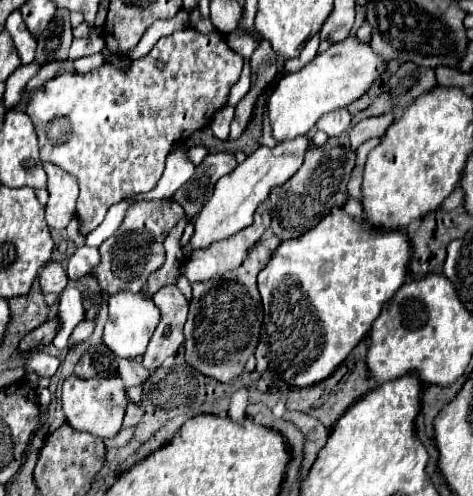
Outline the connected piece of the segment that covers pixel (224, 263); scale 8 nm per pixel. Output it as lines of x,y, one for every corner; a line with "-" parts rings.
269,200
263,202
257,212
255,212
255,220
251,226
243,228
241,232
225,238
225,240
219,240
219,242
213,242
209,248
205,248
205,252
195,252
189,256
189,260
185,262
185,276
187,280
193,284
193,282
205,282
209,278
215,278
215,276
221,276
221,274
227,274
231,270
237,270
241,266
241,262
245,260
247,252
259,242
259,238
263,236
263,232
269,228
271,224
271,210
269,210

